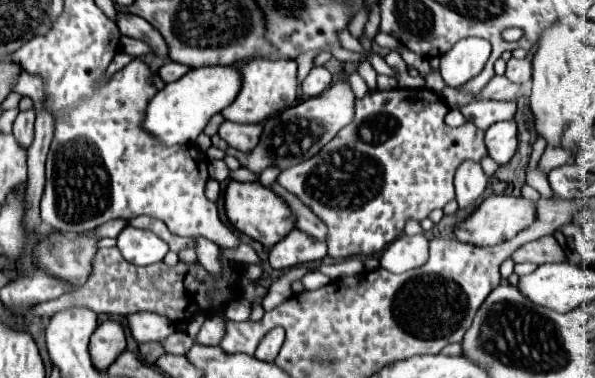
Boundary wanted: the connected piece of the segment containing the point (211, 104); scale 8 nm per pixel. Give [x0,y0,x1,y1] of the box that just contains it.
[145,67,241,145]

